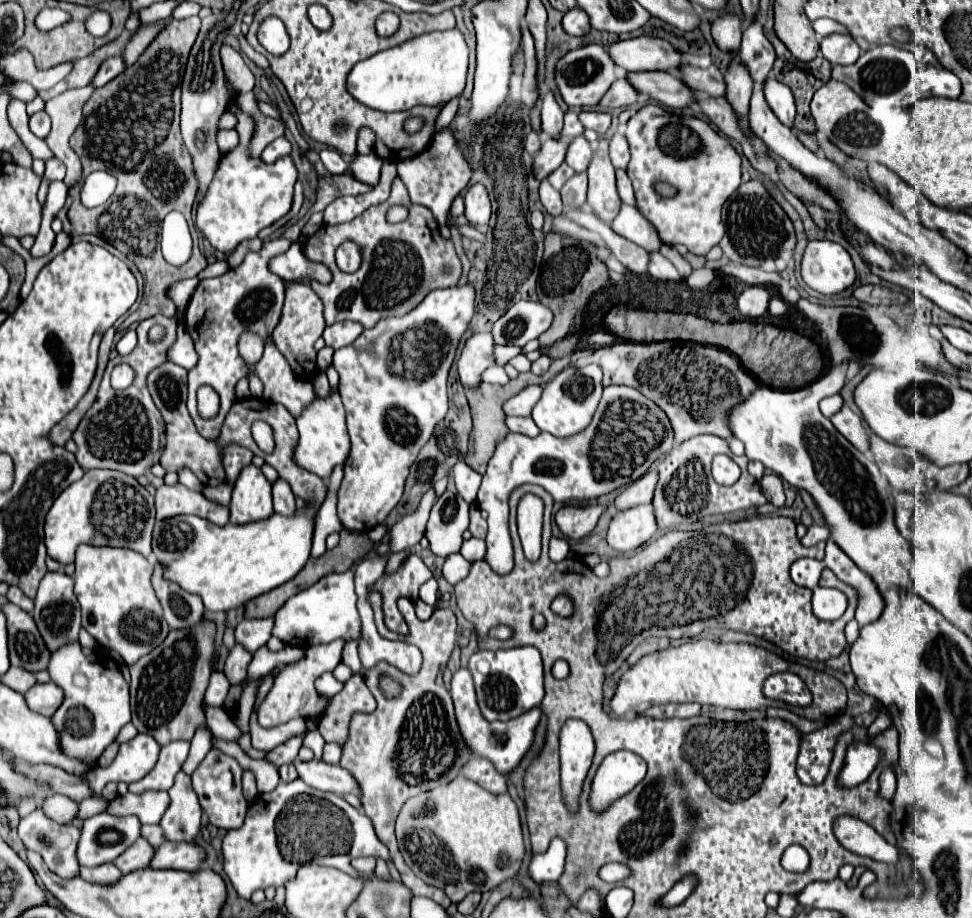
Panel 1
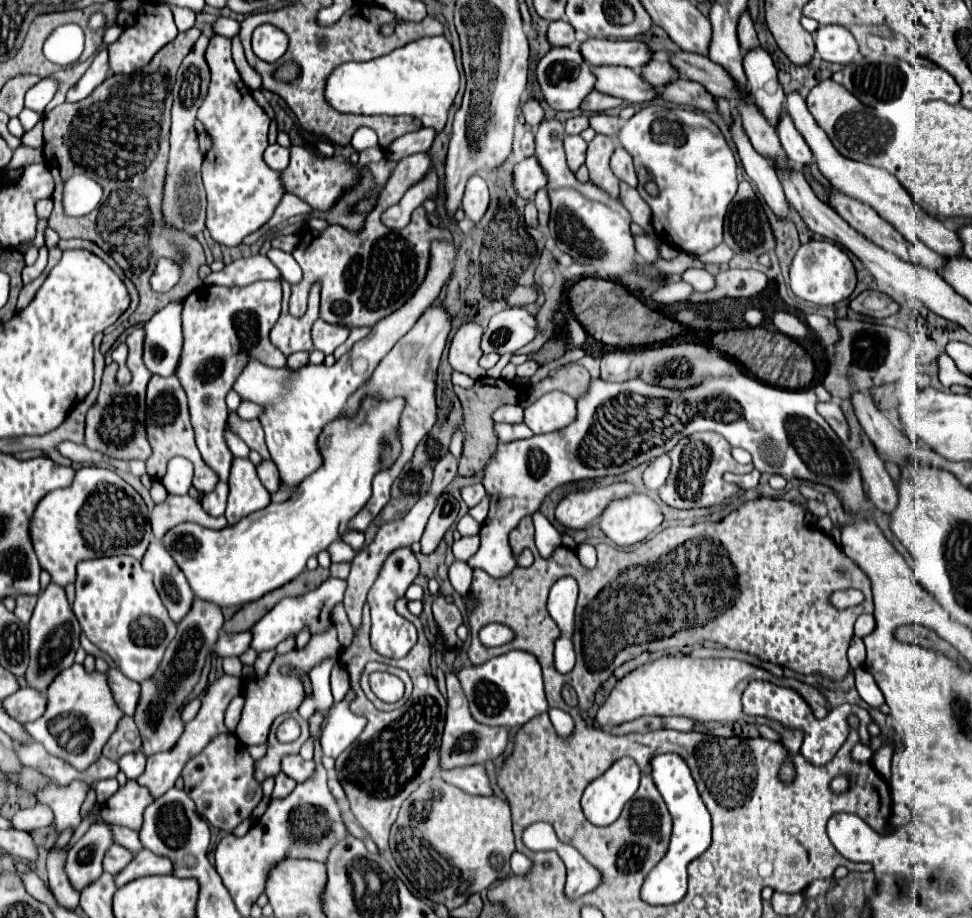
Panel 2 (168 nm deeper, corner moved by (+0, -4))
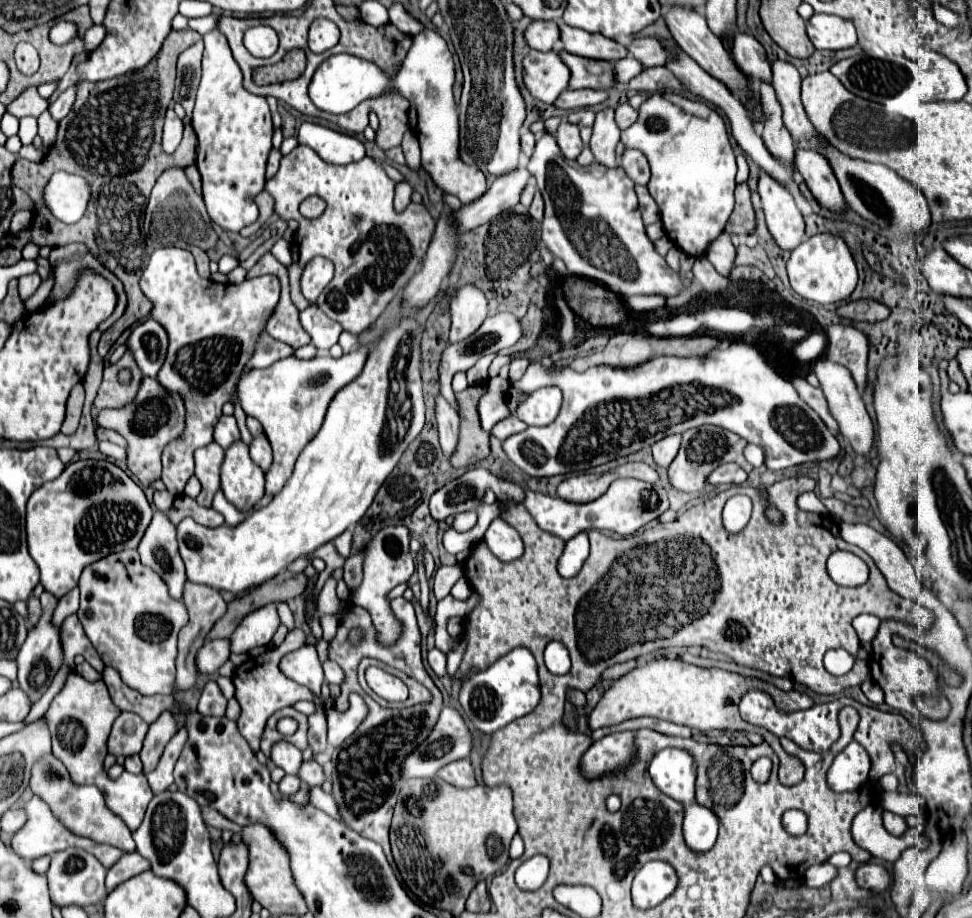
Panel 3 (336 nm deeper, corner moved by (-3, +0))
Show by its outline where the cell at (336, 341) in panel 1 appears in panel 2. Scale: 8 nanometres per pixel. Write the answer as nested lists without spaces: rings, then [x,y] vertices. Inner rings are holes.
[[[316,320],[314,328],[312,328],[312,340],[314,340],[314,348],[322,350],[324,354],[332,354],[340,344],[346,342],[350,330],[346,326],[336,326],[336,324],[328,324],[324,320]]]

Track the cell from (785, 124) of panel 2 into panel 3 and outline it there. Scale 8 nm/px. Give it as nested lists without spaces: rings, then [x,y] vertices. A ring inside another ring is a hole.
[[[797,150],[795,168],[801,172],[813,198],[825,210],[835,212],[835,214],[843,214],[847,210],[847,202],[839,190],[837,178],[831,172],[829,162],[823,160],[821,154],[811,152],[811,150]]]

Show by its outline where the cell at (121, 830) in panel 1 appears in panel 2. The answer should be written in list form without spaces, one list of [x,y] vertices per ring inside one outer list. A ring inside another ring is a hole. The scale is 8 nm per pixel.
[[[96,822],[72,846],[66,858],[66,874],[76,890],[82,890],[102,874],[102,860],[112,844],[112,828],[104,822]]]

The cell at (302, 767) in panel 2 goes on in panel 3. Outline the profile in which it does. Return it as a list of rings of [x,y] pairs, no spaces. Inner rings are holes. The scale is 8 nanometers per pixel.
[[[285,740],[275,744],[275,748],[271,750],[271,760],[273,760],[275,766],[283,768],[285,774],[297,774],[299,766],[303,762],[301,752],[295,746],[291,746],[289,742],[285,742]]]

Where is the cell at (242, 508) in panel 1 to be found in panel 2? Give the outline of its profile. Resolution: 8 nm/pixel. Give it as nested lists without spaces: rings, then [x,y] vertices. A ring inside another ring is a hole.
[[[234,458],[228,486],[228,524],[236,524],[244,516],[258,512],[270,504],[270,492],[264,490],[264,484],[260,482],[260,478],[256,478],[256,466],[250,460]]]

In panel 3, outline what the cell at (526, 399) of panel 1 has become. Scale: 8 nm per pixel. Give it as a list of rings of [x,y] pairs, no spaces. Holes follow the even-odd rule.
[[[500,376],[491,378],[487,382],[487,390],[477,404],[477,412],[479,412],[479,420],[481,420],[483,430],[489,432],[501,418],[509,416],[509,408],[503,402],[504,393],[509,386],[509,381]]]

